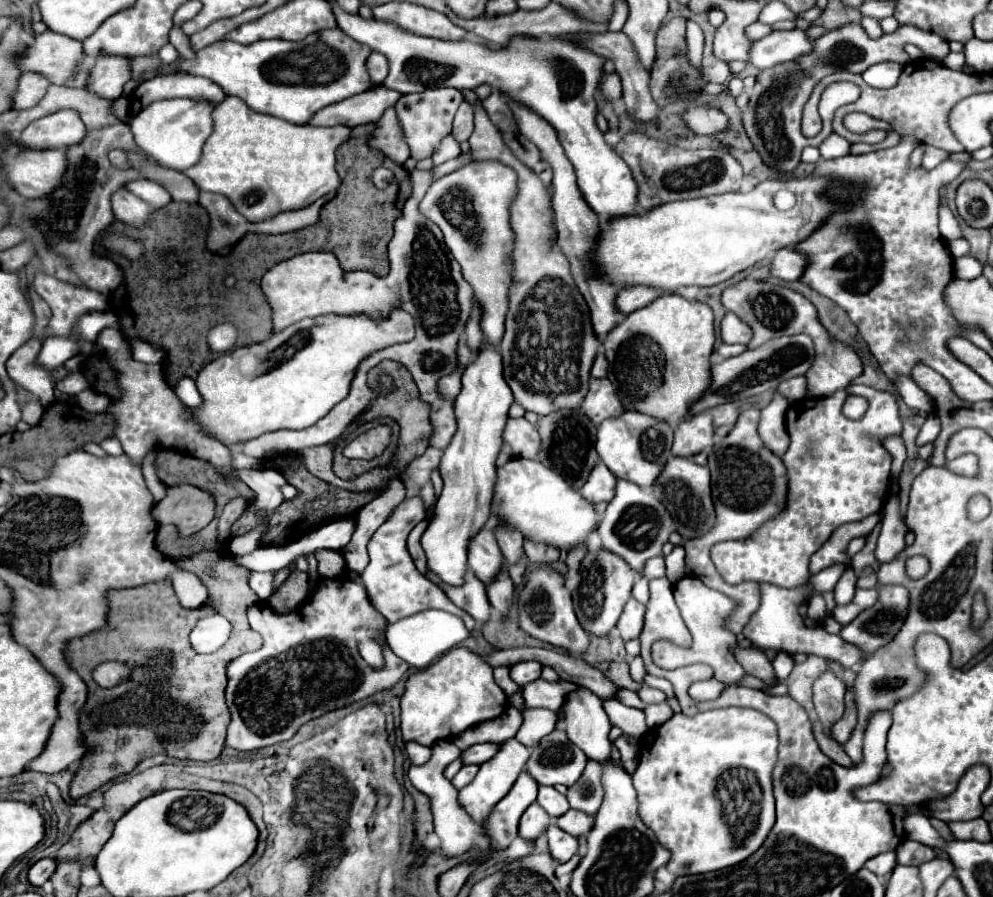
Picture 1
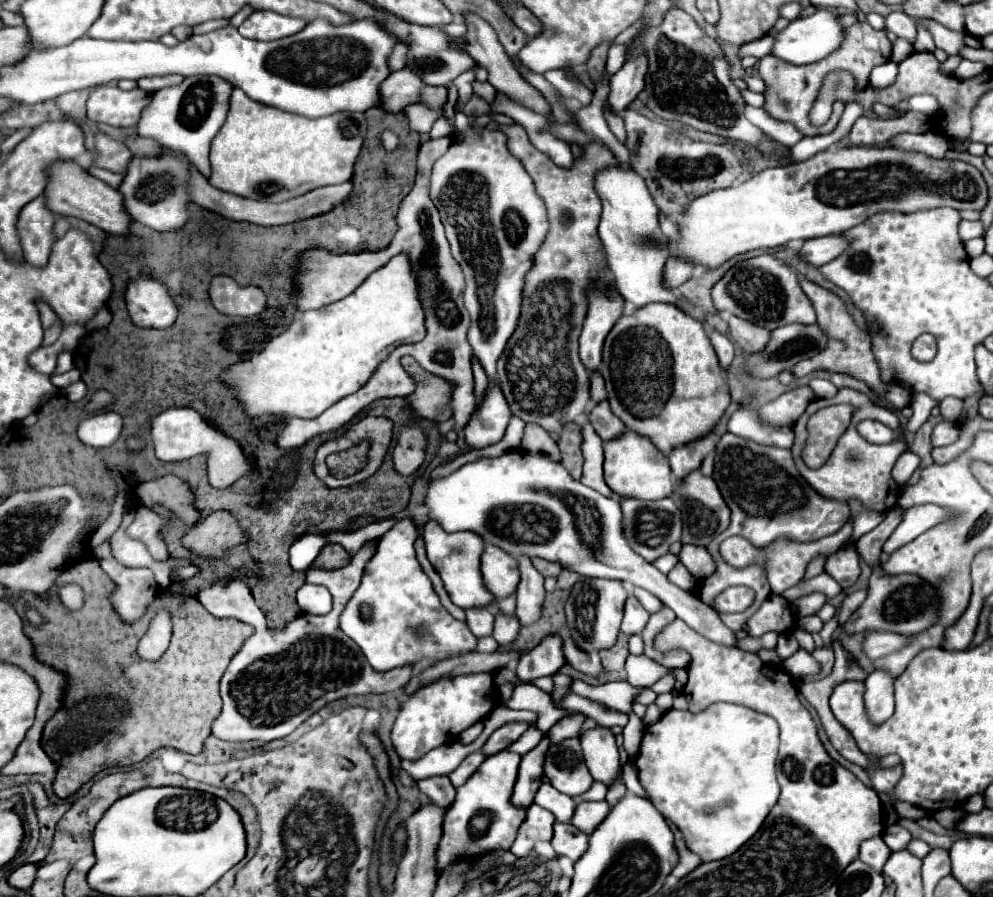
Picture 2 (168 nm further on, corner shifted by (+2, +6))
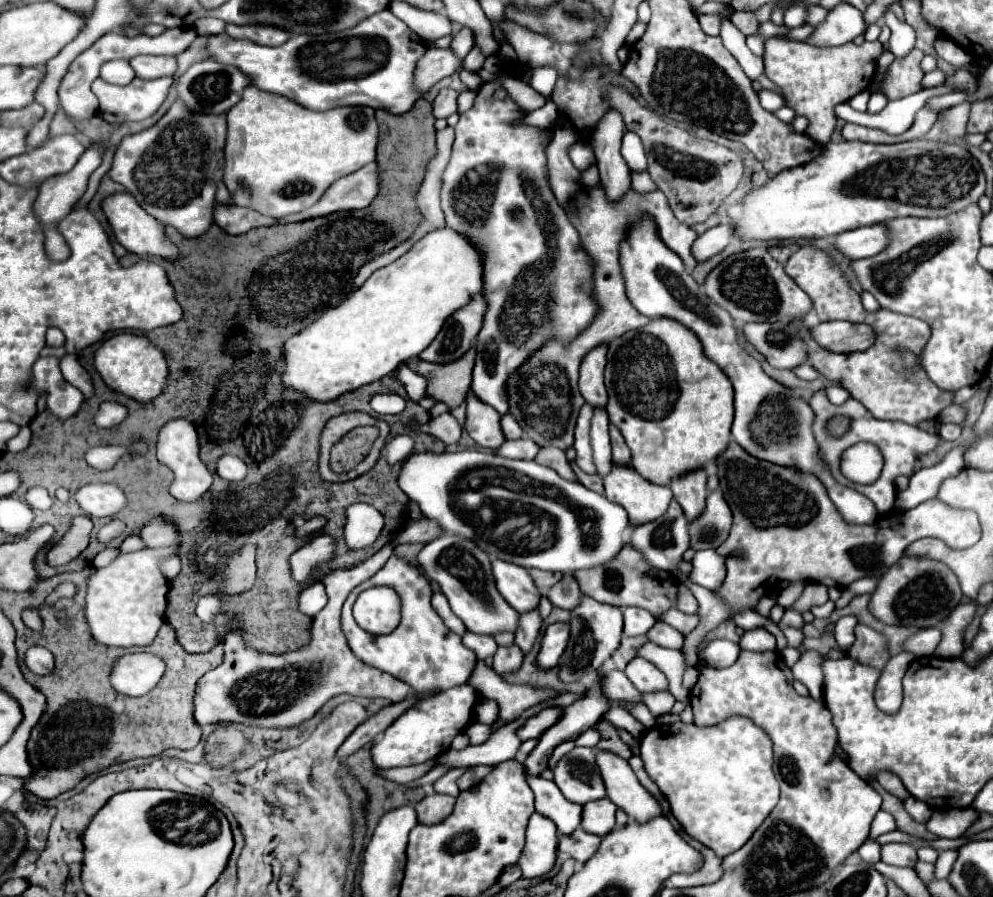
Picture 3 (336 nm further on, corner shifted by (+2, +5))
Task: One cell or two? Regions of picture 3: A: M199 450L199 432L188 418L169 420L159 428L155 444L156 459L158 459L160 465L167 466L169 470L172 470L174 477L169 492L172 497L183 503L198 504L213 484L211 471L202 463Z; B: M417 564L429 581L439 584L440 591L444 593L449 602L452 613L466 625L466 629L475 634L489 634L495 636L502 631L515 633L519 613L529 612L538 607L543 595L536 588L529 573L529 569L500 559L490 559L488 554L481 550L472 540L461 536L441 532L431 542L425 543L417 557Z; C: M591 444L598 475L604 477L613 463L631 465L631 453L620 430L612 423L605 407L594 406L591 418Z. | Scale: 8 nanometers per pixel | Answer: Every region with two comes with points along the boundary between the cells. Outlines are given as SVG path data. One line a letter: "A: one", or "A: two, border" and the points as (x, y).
A: one
B: two, border (491, 559), (490, 568), (495, 588), (519, 612)
C: two, border (609, 423), (610, 456), (613, 462)

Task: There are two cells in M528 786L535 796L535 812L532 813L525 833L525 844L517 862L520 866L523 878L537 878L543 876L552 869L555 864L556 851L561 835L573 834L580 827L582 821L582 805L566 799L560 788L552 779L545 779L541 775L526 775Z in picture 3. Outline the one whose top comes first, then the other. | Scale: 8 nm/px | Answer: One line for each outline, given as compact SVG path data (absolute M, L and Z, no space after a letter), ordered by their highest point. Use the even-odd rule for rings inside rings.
M526 775L535 796L535 811L544 814L557 826L559 835L573 834L582 821L582 805L566 799L552 779Z
M533 812L525 833L525 844L517 862L523 878L537 878L555 864L559 841L556 824L544 814Z

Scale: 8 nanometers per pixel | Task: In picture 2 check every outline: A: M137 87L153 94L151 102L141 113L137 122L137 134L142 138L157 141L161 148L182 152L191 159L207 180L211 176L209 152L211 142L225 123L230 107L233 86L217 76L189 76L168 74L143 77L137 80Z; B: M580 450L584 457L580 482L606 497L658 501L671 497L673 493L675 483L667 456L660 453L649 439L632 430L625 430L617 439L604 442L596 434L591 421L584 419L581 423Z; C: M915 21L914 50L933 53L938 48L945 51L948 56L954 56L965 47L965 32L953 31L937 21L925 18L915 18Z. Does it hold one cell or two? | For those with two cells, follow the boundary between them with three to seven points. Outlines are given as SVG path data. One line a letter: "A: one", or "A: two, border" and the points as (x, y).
A: two, border (185, 78), (178, 84), (160, 88), (153, 94)
B: two, border (604, 442), (602, 444), (603, 479), (615, 495)
C: two, border (925, 19), (922, 23), (937, 47)

